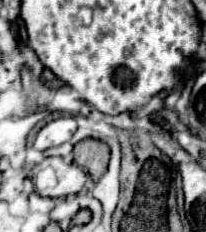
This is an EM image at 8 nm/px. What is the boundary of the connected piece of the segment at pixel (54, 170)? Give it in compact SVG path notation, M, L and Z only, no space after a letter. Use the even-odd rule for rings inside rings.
M52 156L34 166L32 182L36 194L58 198L80 192L86 182L86 172L80 170L76 164L66 164L60 156Z

